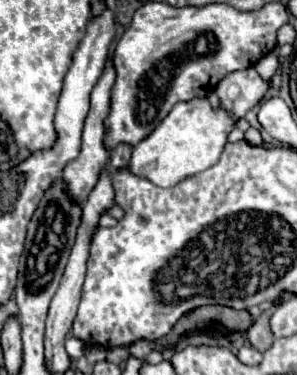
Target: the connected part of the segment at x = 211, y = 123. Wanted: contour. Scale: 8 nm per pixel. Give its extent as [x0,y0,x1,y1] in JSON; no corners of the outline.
[128,98,234,188]

